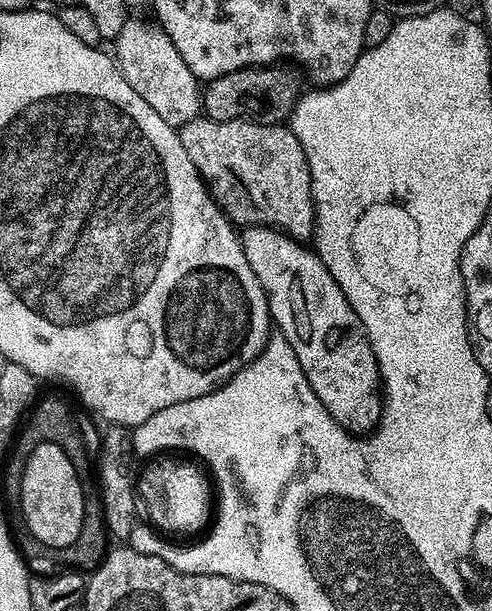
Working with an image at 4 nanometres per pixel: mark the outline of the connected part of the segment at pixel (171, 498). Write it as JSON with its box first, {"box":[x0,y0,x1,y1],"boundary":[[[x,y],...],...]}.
{"box":[137,455,213,534],"boundary":[[[159,455],[148,460],[143,474],[140,477],[138,474],[137,493],[142,500],[143,497],[147,500],[147,513],[152,523],[164,529],[159,531],[202,534],[213,517],[213,481],[202,468],[199,470],[194,465],[194,460],[182,461],[179,457],[182,456]]]}

